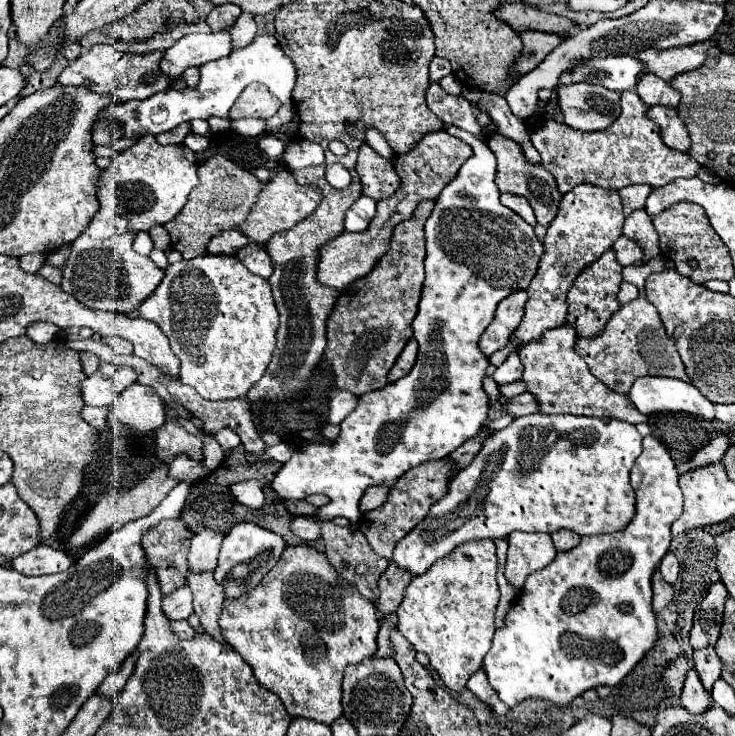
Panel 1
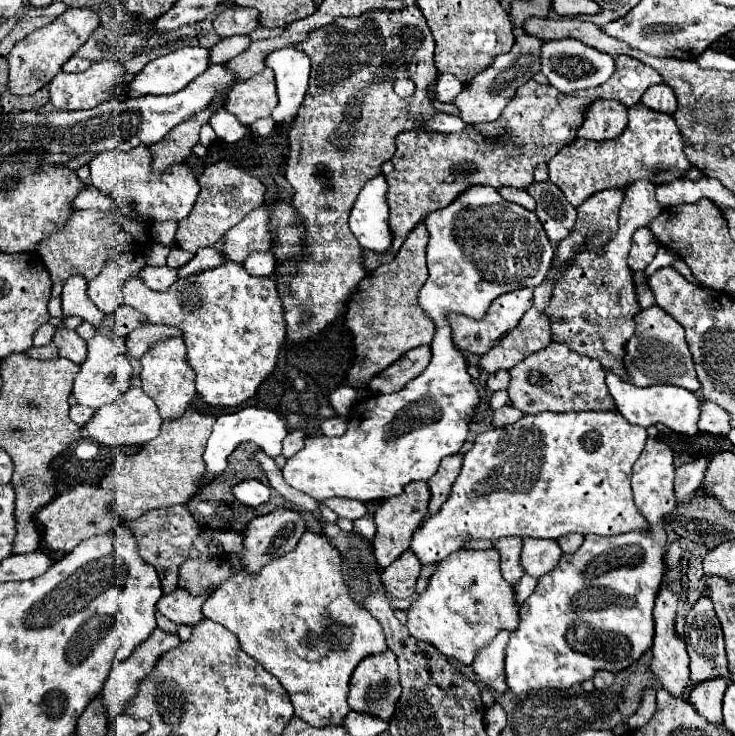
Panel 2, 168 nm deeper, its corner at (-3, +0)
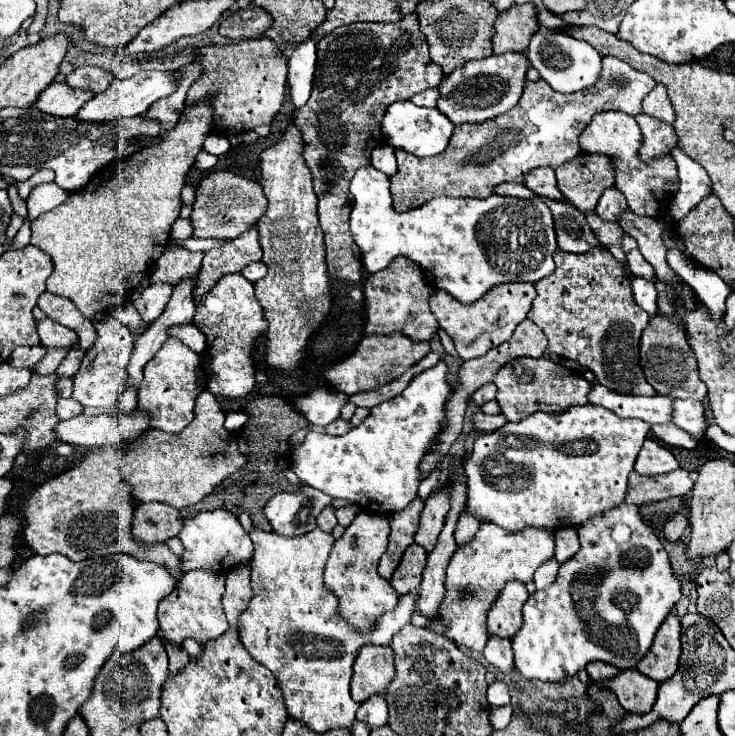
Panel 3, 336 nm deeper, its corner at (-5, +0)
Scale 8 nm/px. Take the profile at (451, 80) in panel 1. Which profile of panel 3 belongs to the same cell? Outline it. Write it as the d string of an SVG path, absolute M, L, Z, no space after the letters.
M428 89L428 91L424 91L424 93L418 93L418 95L414 95L410 101L414 103L414 105L420 105L420 107L434 107L434 99L438 97L438 89Z

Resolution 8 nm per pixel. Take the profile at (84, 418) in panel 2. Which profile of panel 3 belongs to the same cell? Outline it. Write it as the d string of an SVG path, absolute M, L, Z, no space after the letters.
M72 397L56 401L56 415L60 419L70 419L70 417L76 417L80 413L82 413L82 405L78 405L78 401L74 401Z

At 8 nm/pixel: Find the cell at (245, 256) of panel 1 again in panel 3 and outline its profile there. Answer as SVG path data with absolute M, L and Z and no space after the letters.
M262 261L250 263L250 265L246 265L246 267L242 269L242 275L244 275L250 283L256 283L256 281L262 279L266 273L268 273L268 269L266 269L266 265L264 265Z

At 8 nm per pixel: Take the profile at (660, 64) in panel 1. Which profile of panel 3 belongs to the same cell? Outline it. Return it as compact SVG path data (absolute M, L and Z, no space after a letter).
M602 57L602 71L600 77L594 85L580 89L576 93L558 93L546 85L546 81L526 81L524 93L518 101L518 105L492 121L476 123L476 125L460 125L454 129L452 141L448 149L436 157L410 157L410 153L402 153L402 149L396 149L396 159L398 159L398 173L390 177L390 191L394 197L394 209L396 211L410 211L414 207L424 205L426 201L434 197L476 197L476 199L486 199L494 193L494 185L504 183L504 181L514 181L522 183L524 175L534 169L548 165L552 169L564 165L566 161L574 159L580 151L576 151L576 143L584 127L590 123L590 119L596 113L602 111L620 111L626 115L636 117L642 109L642 99L656 87L656 81L630 67L628 63L616 59L616 57Z

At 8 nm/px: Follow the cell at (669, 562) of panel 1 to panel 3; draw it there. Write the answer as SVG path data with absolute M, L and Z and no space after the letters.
M686 503L674 517L670 517L664 525L664 535L668 541L680 541L686 533L688 527L688 513L690 513L690 505Z

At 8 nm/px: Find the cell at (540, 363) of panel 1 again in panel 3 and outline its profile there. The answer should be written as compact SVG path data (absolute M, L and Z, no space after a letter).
M546 357L512 359L498 369L492 383L498 387L496 401L502 409L502 415L510 423L516 423L536 411L560 413L572 405L586 405L588 403L588 387L590 387L578 373L562 367L560 363L552 363Z

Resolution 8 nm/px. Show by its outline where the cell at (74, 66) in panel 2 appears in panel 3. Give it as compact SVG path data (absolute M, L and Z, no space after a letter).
M80 67L66 77L66 83L74 89L92 91L96 95L96 93L102 93L110 85L112 79L114 77L100 67Z

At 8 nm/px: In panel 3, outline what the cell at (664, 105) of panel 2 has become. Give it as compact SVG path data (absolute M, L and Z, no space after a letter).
M656 85L642 101L642 111L650 117L656 117L666 123L674 123L674 109L666 97L666 87Z

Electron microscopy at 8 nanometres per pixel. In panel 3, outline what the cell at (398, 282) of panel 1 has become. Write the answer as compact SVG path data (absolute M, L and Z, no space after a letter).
M396 257L386 269L370 275L364 283L364 295L366 295L366 313L368 333L394 333L400 331L408 335L414 341L430 341L430 337L438 331L438 321L432 317L428 307L428 297L432 293L432 287L408 257Z

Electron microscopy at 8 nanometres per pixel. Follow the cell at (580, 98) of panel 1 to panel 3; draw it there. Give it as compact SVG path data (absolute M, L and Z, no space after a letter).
M598 113L598 117L594 117L594 121L590 121L590 125L582 131L580 149L584 153L604 153L610 157L614 165L616 189L624 193L630 211L642 217L662 217L670 195L666 191L668 183L678 183L676 161L670 155L642 161L638 153L642 139L642 131L634 117L626 117L626 113Z

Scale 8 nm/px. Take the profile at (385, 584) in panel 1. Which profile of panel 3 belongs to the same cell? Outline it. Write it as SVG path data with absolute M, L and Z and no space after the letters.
M410 545L406 549L406 553L402 555L402 561L398 565L398 569L394 571L392 577L392 587L400 593L406 595L410 591L420 589L420 581L422 581L422 571L426 565L426 549L422 549L420 545Z

